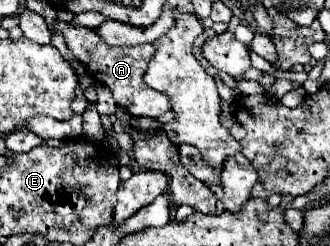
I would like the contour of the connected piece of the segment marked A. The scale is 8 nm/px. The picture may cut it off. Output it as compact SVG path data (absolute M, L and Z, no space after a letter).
M55 20L53 32L61 34L65 38L65 44L67 44L69 52L75 56L75 60L79 60L83 66L87 66L87 70L91 72L91 78L97 80L99 84L107 86L113 92L117 106L125 108L131 116L157 118L157 116L163 116L167 110L171 110L171 102L167 100L167 96L163 96L161 92L155 92L151 86L147 86L143 82L147 64L149 64L151 56L155 54L153 44L127 46L127 48L109 46L109 44L105 44L105 40L99 40L99 32L95 32L95 28L73 26L71 22L63 22L63 20Z

